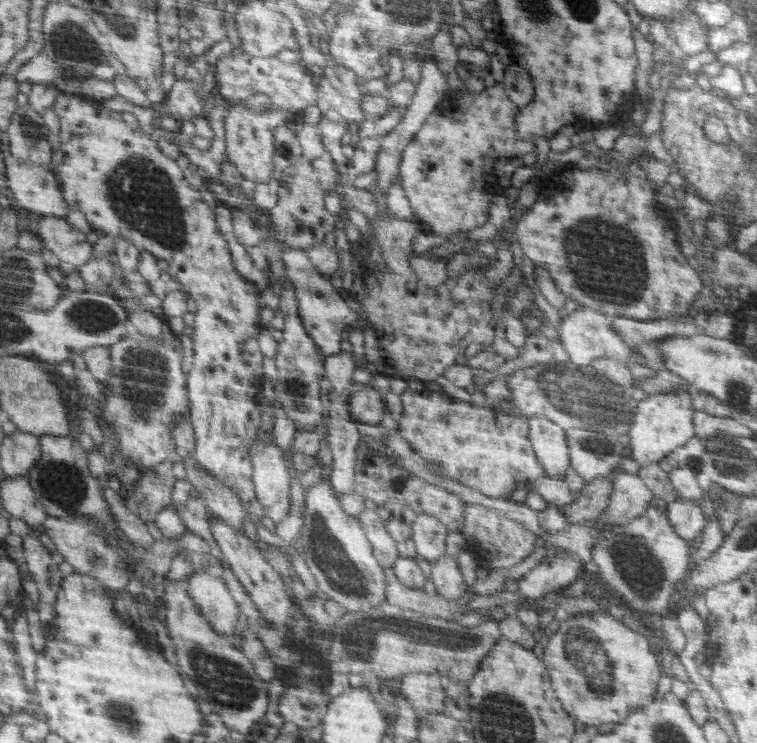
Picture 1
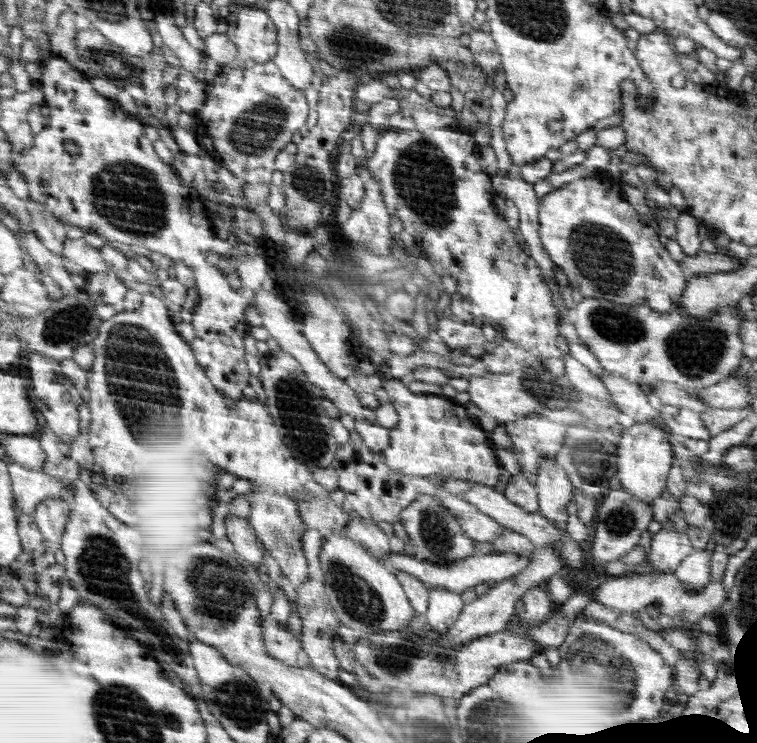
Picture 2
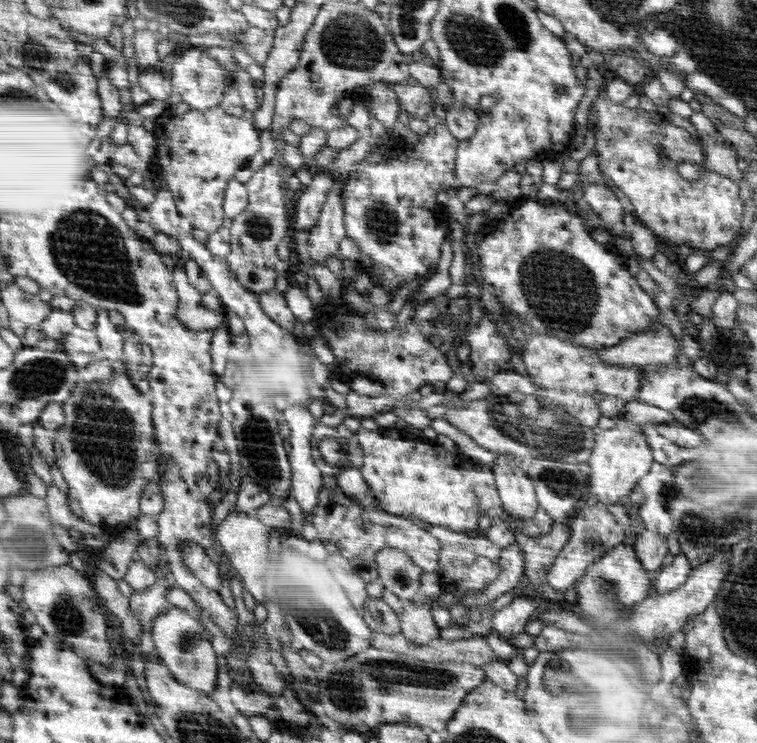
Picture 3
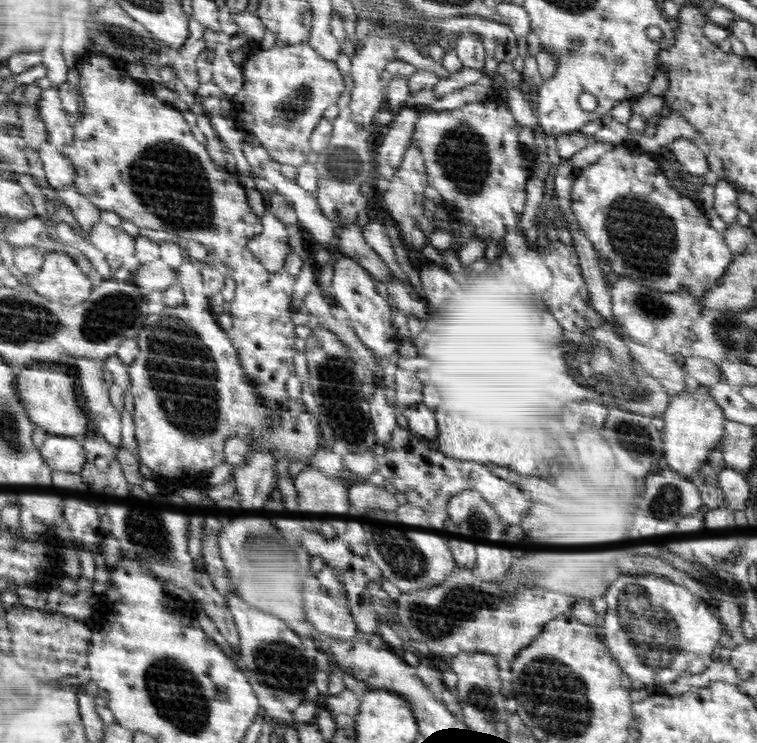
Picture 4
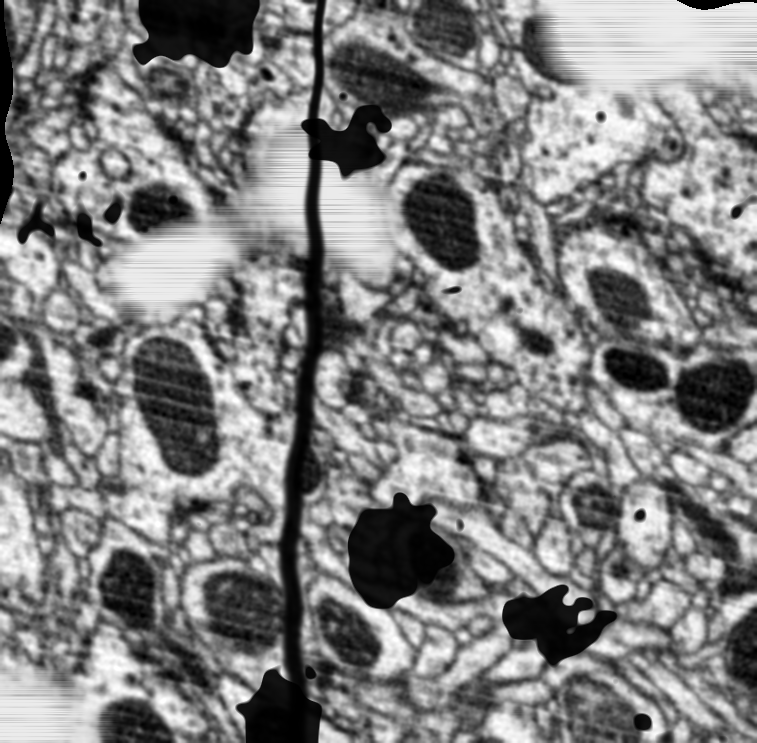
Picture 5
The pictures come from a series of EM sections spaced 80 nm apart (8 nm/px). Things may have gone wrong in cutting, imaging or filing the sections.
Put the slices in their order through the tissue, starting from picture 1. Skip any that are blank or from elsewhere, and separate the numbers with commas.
1, 3, 4, 2, 5

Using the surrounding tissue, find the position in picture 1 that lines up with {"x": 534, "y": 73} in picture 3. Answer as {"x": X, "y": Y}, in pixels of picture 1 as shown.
{"x": 592, "y": 42}

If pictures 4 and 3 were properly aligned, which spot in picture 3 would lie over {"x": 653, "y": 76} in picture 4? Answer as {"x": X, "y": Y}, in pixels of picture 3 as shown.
{"x": 564, "y": 133}

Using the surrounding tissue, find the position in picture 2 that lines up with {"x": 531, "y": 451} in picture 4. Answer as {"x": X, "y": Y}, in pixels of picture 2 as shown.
{"x": 488, "y": 467}

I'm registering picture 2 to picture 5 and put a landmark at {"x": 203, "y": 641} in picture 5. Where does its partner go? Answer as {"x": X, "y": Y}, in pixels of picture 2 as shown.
{"x": 180, "y": 622}

